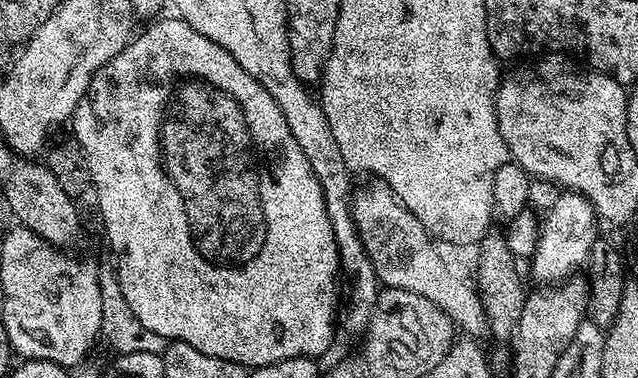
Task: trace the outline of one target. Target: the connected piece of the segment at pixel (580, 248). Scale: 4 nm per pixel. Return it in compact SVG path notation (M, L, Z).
M561 191L558 202L543 217L536 253L530 258L532 276L538 280L536 282L560 282L571 277L577 271L575 268L579 264L581 267L592 253L598 238L596 224L596 210L586 197L579 192Z

